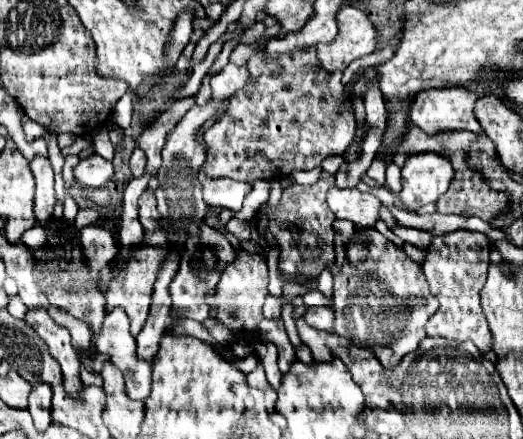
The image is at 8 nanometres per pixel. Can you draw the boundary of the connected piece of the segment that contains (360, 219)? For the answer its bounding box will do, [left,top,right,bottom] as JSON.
[327,186,381,228]

